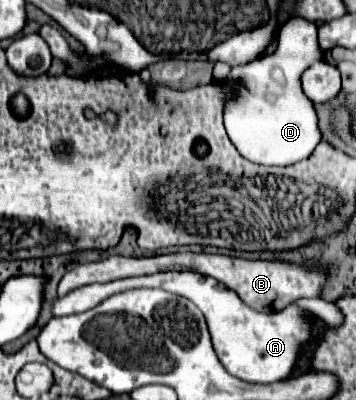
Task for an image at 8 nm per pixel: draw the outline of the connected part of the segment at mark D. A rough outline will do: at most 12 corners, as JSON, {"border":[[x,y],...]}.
{"border":[[291,17],[273,55],[229,71],[229,139],[291,165],[321,133],[301,71],[323,53]]}

